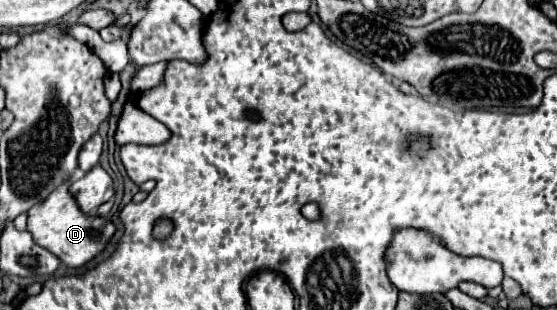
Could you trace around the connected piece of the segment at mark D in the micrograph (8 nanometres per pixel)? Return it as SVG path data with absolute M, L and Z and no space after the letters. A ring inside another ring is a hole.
M62 184L48 196L44 202L36 204L28 212L28 232L32 234L34 242L46 250L50 250L54 256L60 258L68 268L80 268L94 260L104 248L108 246L110 238L116 232L116 226L102 216L88 216L84 214L76 200L68 192L68 184Z

